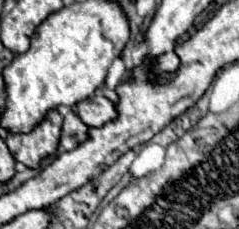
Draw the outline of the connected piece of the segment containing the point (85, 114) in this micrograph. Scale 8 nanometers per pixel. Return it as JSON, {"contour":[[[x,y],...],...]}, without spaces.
{"contour":[[[95,94],[83,102],[77,104],[77,116],[87,124],[87,126],[103,126],[111,120],[117,118],[117,110],[115,104],[111,100],[107,100],[101,94]]]}

